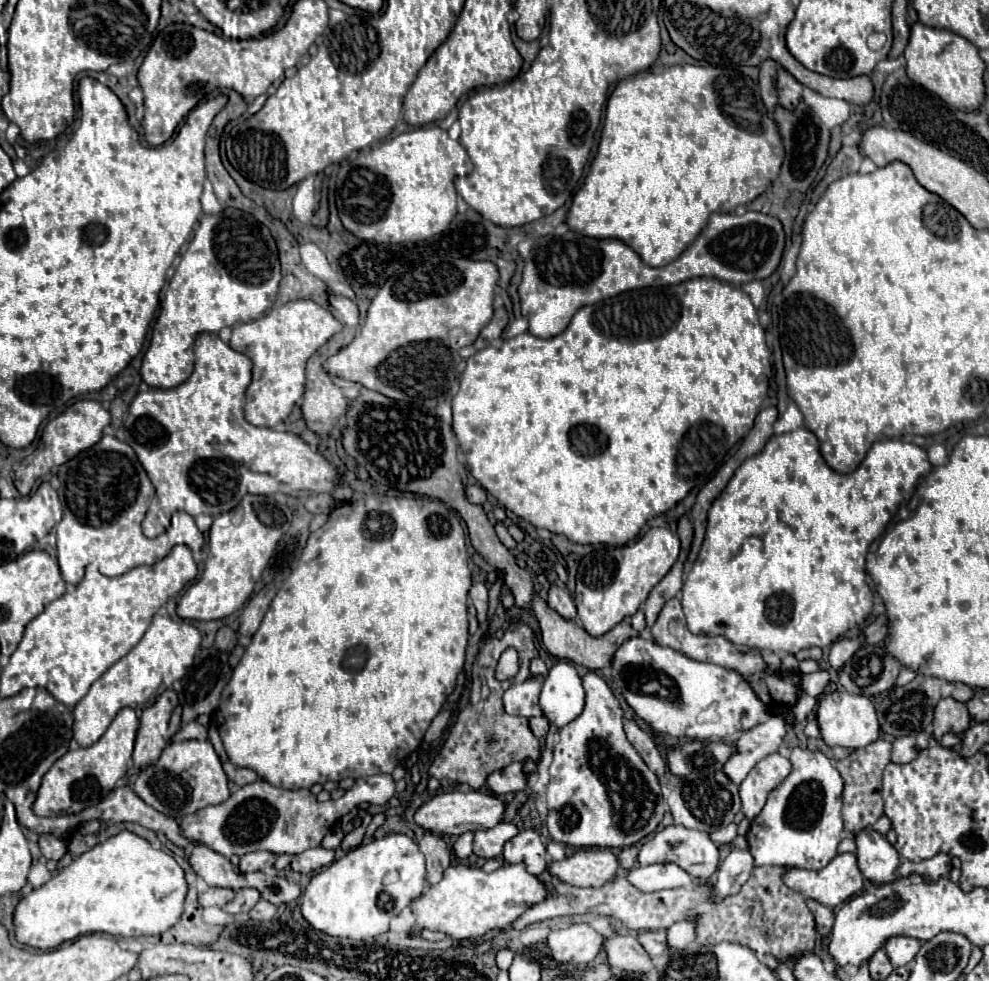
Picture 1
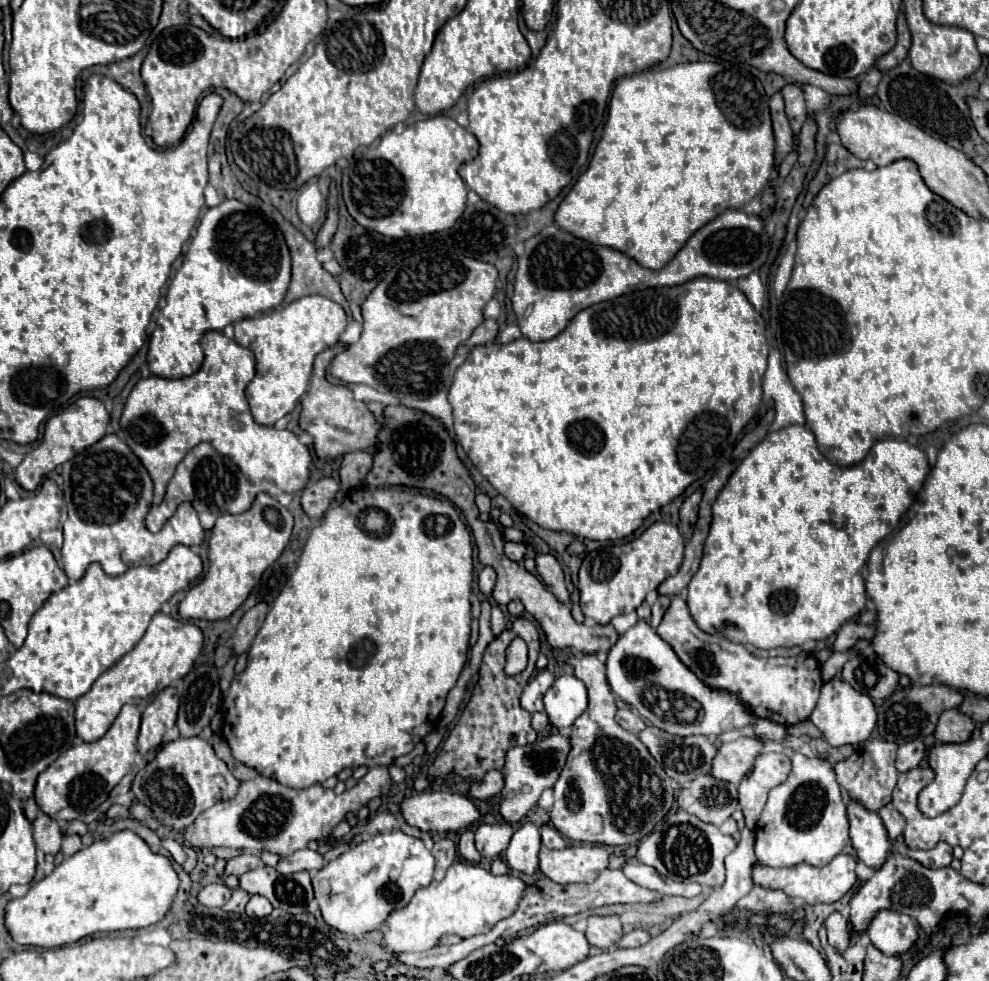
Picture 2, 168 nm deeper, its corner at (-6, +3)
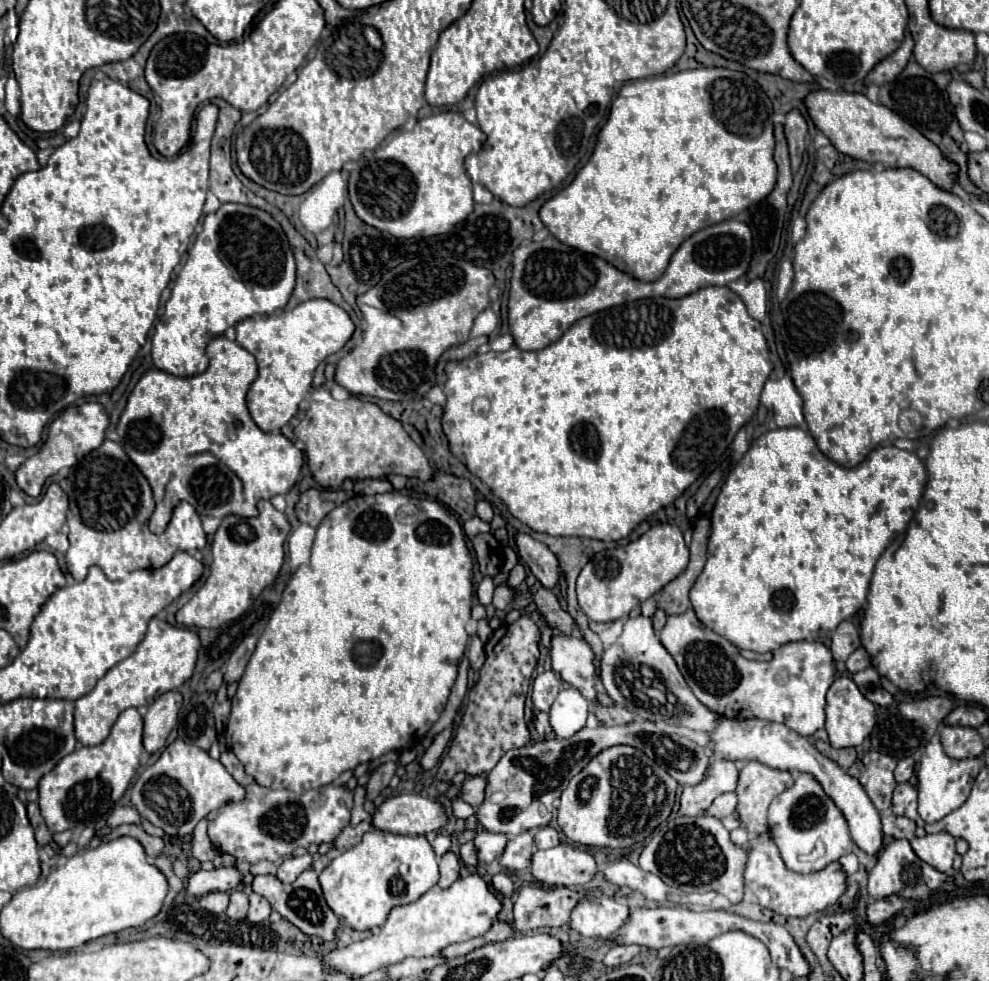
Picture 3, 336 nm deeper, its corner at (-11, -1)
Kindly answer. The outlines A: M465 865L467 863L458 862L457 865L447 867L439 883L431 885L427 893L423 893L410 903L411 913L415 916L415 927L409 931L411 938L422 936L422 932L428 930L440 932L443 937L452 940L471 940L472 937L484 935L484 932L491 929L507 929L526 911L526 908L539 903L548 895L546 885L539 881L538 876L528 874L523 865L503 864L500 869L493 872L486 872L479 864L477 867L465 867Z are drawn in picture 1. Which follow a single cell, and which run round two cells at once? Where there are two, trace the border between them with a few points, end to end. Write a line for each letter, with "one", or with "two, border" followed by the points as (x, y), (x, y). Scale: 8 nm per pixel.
A: one

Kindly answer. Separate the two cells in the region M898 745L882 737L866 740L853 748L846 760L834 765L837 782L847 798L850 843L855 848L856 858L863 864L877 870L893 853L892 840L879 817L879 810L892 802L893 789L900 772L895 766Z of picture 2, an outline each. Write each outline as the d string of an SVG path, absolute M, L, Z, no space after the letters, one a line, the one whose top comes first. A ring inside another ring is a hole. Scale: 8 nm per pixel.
M882 737L866 740L853 748L846 760L834 765L837 782L845 798L860 802L871 812L879 812L881 808L892 802L893 789L897 785L900 772L895 766L898 745Z
M847 799L850 843L855 848L856 858L877 870L893 853L892 840L878 812L871 812L860 802Z

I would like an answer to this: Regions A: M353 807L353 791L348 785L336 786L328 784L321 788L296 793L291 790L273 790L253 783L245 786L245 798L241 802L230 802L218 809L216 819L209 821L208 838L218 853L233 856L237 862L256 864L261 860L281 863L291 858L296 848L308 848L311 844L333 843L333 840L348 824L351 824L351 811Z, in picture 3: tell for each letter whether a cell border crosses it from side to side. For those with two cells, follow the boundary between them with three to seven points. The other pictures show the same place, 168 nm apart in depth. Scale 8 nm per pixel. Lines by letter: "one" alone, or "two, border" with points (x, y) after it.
A: one

